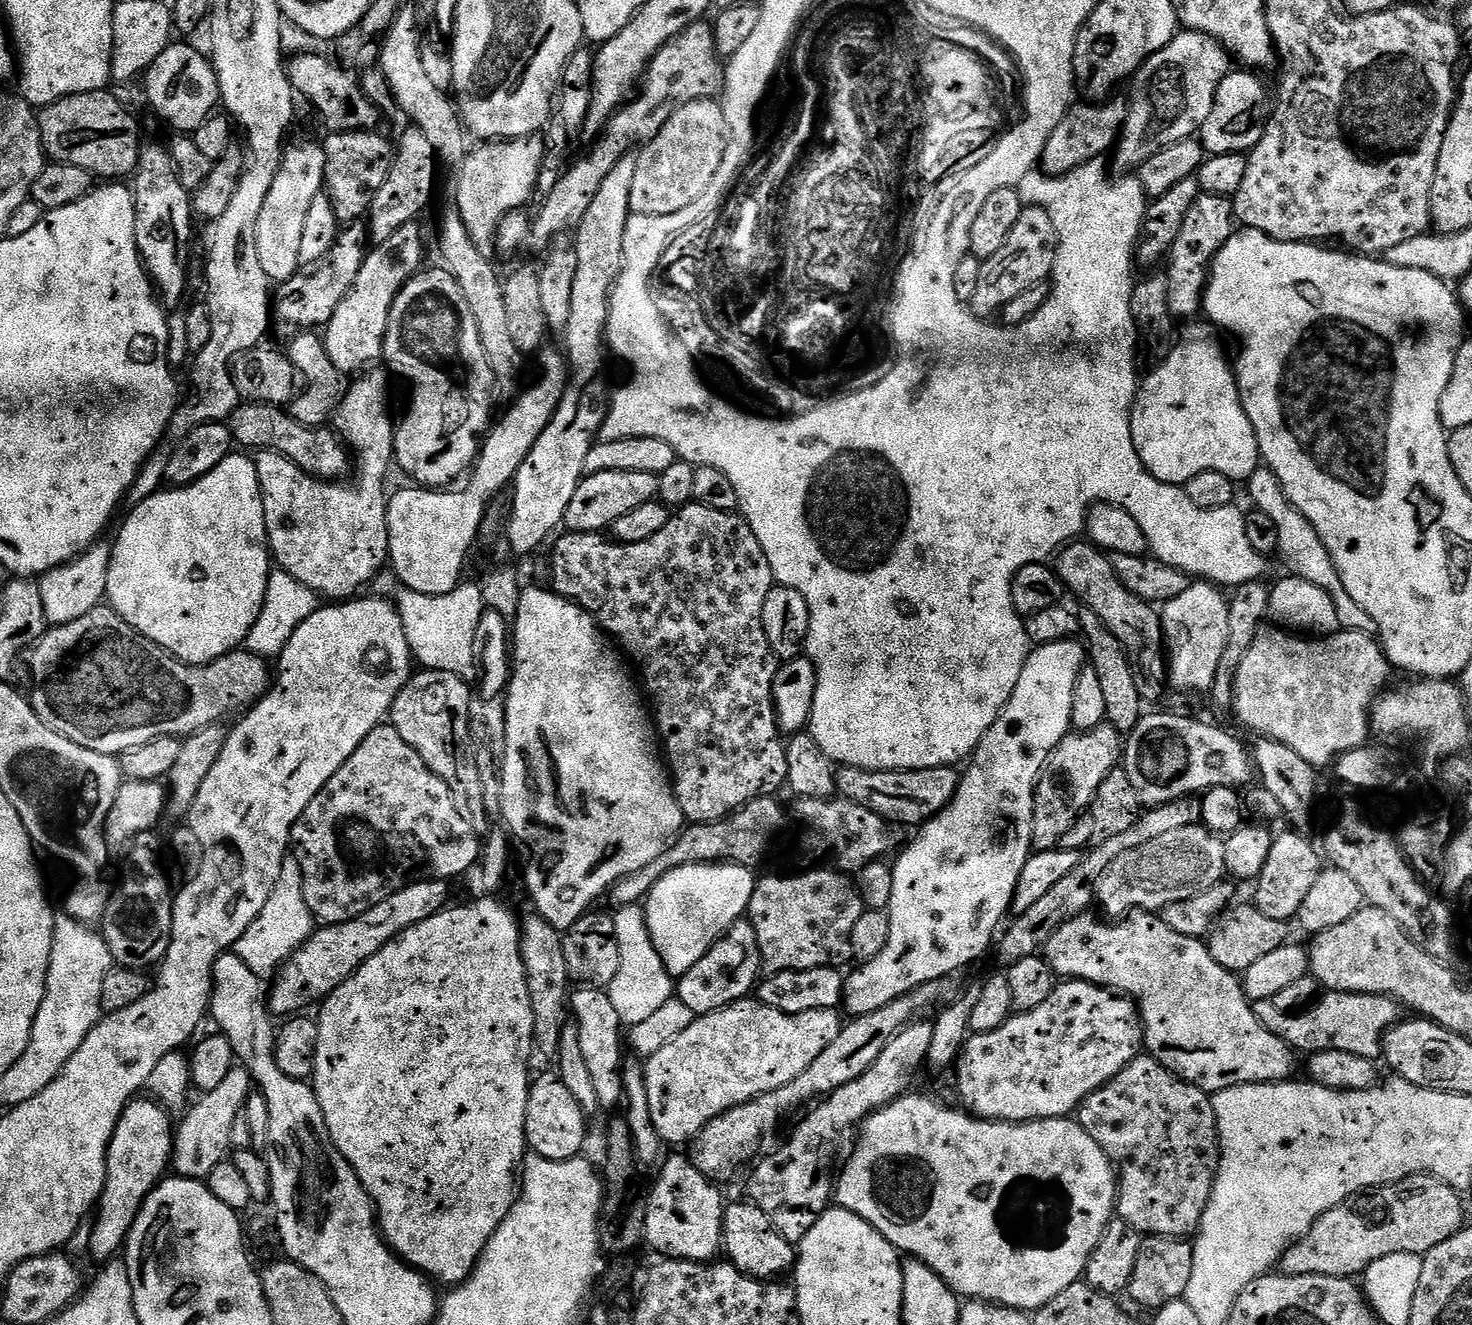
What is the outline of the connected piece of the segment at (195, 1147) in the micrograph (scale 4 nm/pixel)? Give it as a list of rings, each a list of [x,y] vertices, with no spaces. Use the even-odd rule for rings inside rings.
[[[233,1066],[230,1074],[226,1074],[226,1079],[214,1090],[203,1093],[200,1101],[193,1103],[183,1116],[179,1117],[178,1123],[174,1128],[172,1138],[172,1162],[171,1171],[178,1176],[186,1176],[194,1180],[204,1180],[214,1170],[214,1166],[225,1163],[229,1159],[230,1149],[232,1148],[232,1139],[230,1134],[234,1130],[234,1118],[242,1115],[242,1109],[248,1100],[248,1096],[254,1091],[252,1075],[248,1069],[243,1066]]]

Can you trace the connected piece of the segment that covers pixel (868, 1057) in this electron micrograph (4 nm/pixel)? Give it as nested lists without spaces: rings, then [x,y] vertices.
[[[943,976],[931,980],[902,998],[845,1023],[838,1038],[834,1038],[834,1042],[830,1042],[830,1046],[826,1046],[826,1050],[822,1050],[822,1054],[818,1054],[818,1058],[814,1058],[814,1062],[810,1062],[810,1066],[806,1066],[806,1070],[802,1070],[802,1074],[798,1074],[794,1082],[786,1082],[786,1086],[778,1086],[778,1090],[770,1090],[754,1100],[747,1100],[711,1120],[697,1134],[695,1140],[691,1141],[692,1165],[713,1182],[720,1182],[723,1176],[730,1175],[735,1168],[740,1168],[743,1164],[751,1165],[761,1155],[760,1143],[764,1140],[764,1132],[774,1131],[795,1108],[802,1107],[807,1100],[815,1101],[817,1098],[829,1096],[834,1090],[846,1086],[846,1082],[862,1078],[862,1074],[866,1074],[866,1070],[870,1070],[870,1066],[878,1062],[878,1054],[882,1054],[882,1050],[890,1046],[893,1038],[906,1025],[921,1014],[927,1013],[924,1012],[927,1008],[939,1009],[960,997],[962,984],[958,981],[956,976]]]

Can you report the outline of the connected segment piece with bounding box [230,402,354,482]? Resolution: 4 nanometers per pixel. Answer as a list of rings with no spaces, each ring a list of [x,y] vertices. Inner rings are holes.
[[[241,403],[236,413],[230,417],[230,427],[235,443],[244,447],[241,449],[282,452],[303,472],[309,472],[311,476],[318,476],[322,480],[339,481],[349,475],[348,467],[354,464],[353,457],[352,460],[348,457],[349,445],[344,443],[339,432],[328,426],[298,422],[291,411],[285,410],[279,404]]]

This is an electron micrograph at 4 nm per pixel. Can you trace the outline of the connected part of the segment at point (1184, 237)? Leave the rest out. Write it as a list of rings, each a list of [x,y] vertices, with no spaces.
[[[1210,192],[1200,193],[1190,206],[1189,212],[1183,216],[1182,227],[1171,247],[1166,267],[1168,282],[1167,306],[1171,317],[1181,320],[1191,319],[1203,307],[1204,289],[1210,267],[1218,250],[1229,240],[1234,231],[1232,201],[1227,196],[1212,195]]]

